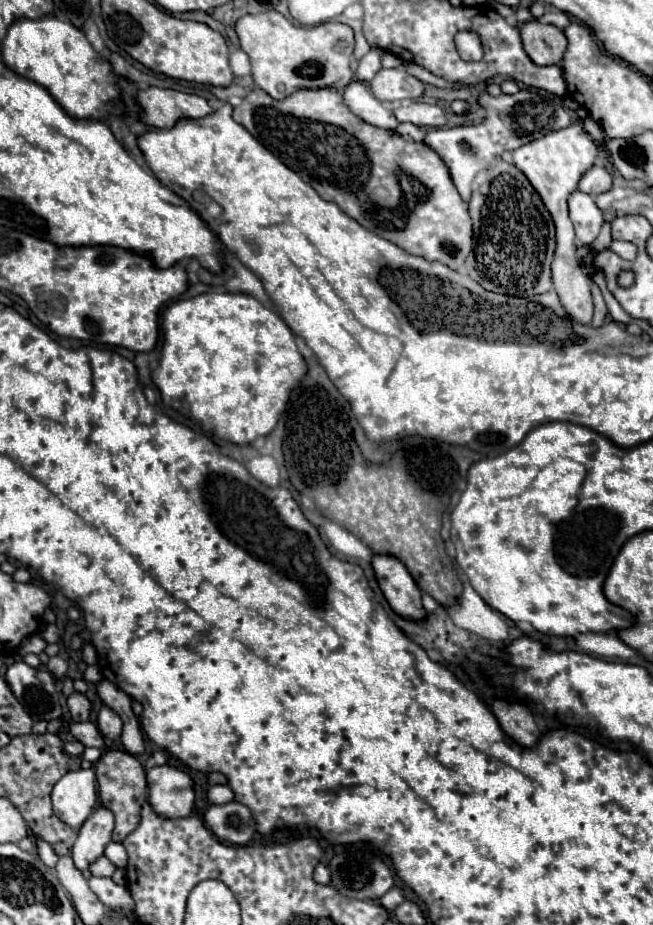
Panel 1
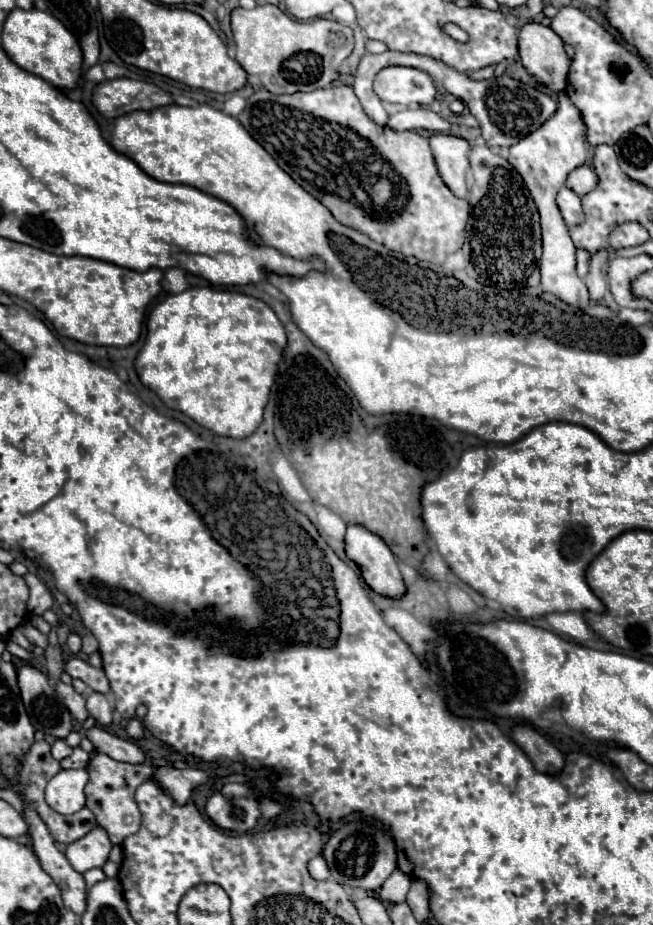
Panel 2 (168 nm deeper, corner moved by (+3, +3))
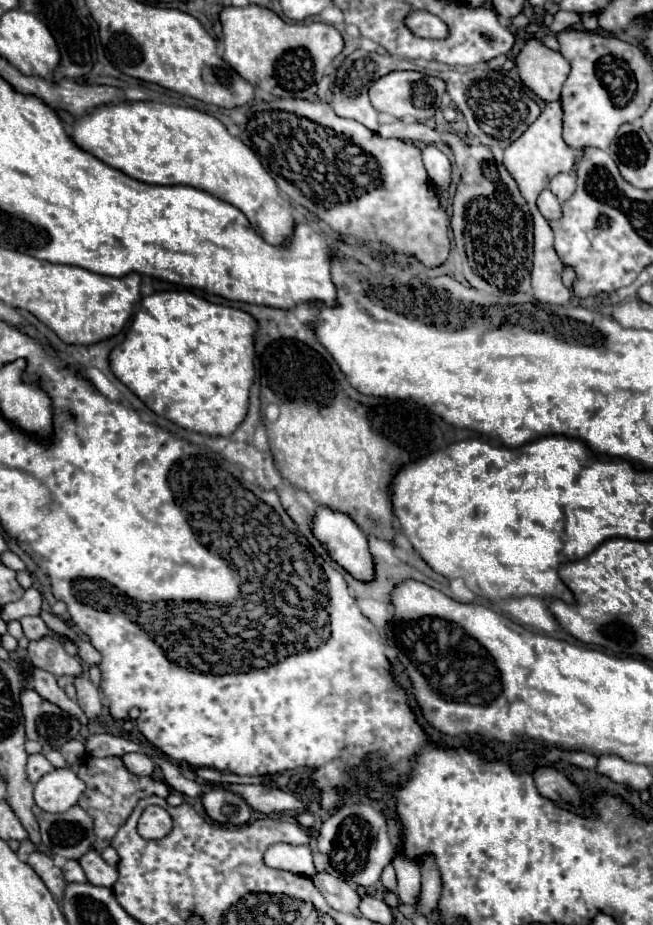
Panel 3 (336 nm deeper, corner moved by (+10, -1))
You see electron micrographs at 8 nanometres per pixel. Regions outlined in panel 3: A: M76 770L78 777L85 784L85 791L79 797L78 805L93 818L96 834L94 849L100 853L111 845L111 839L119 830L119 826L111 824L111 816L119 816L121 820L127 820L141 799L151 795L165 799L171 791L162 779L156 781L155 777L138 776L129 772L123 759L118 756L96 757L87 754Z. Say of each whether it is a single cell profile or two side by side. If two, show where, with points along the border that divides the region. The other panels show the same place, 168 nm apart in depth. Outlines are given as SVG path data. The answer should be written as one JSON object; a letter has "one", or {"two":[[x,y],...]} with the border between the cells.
{"A":"one"}

